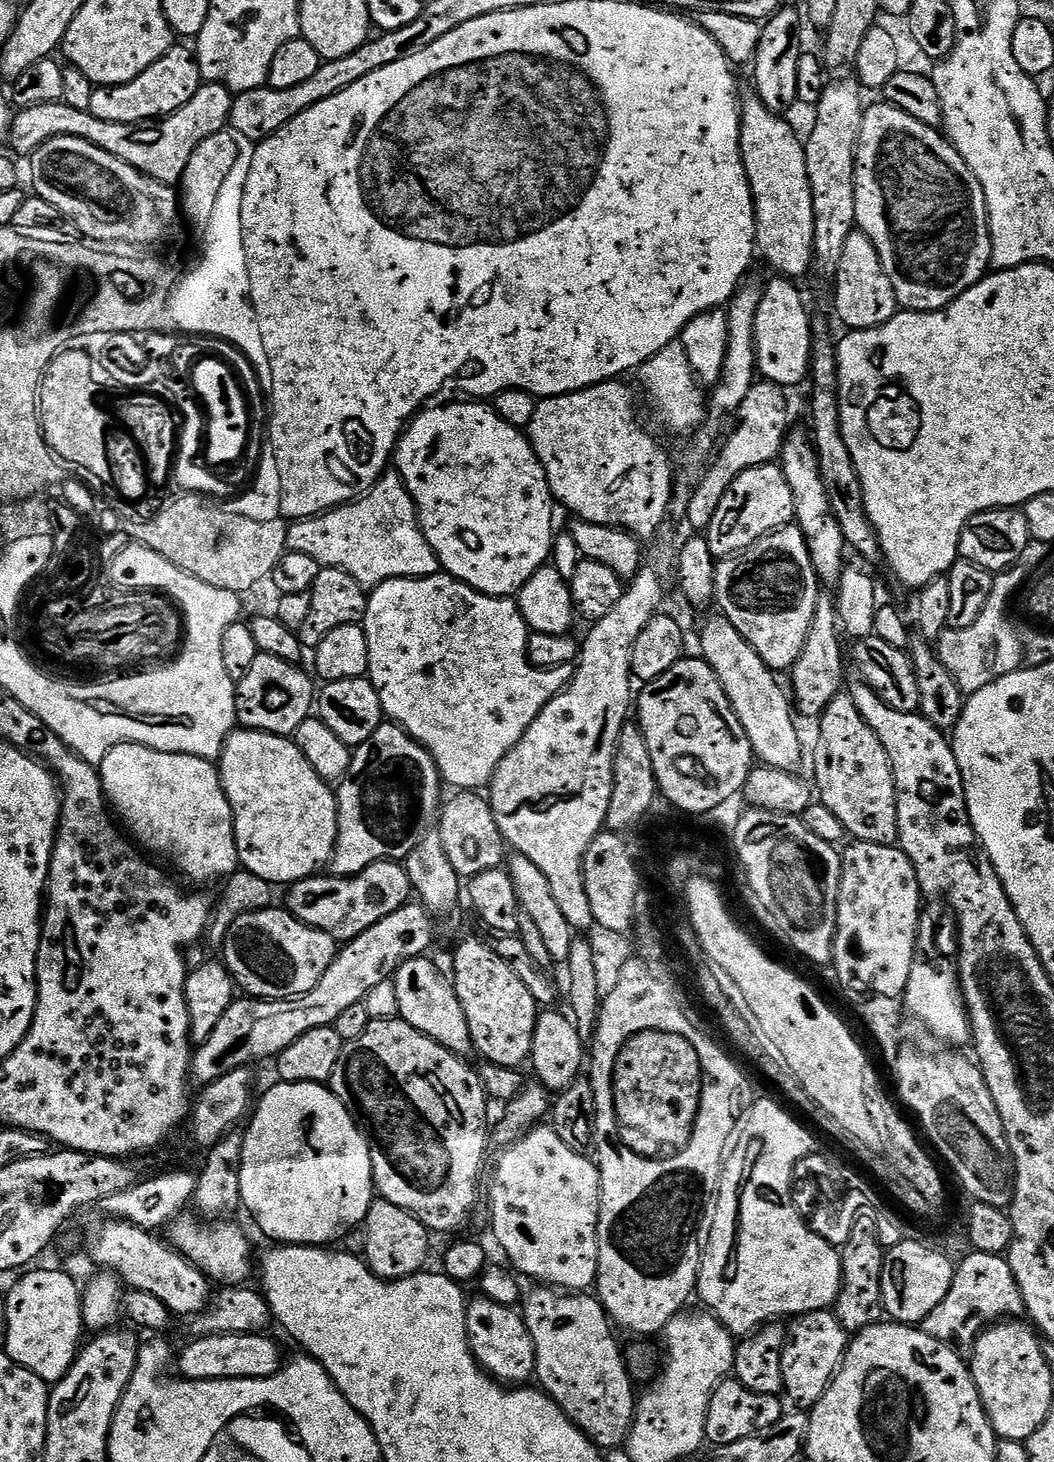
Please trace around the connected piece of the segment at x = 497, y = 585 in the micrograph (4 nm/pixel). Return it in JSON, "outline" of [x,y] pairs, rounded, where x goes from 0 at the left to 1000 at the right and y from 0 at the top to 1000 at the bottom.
{"outline":[[[444,276],[448,276],[425,276],[422,279],[406,278],[396,282],[376,304],[374,320],[383,328],[383,332],[387,333],[387,337],[391,339],[398,354],[398,362],[402,363],[408,373],[414,377],[418,389],[424,393],[430,394],[432,397],[446,400],[457,406],[486,409],[492,406],[495,401],[499,401],[499,398],[503,398],[503,395],[510,389],[521,385],[520,380],[524,378],[524,347],[526,348],[524,336],[520,332],[518,321],[514,321],[514,316],[510,316],[500,298],[494,293],[484,291],[484,289],[475,286],[466,276]]]}

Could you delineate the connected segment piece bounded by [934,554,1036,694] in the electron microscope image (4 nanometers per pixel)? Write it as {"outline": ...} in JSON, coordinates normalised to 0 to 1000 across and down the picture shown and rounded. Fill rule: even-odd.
{"outline":[[[973,379],[966,385],[948,392],[942,396],[939,410],[935,412],[935,415],[932,415],[928,425],[916,430],[898,429],[892,434],[892,437],[887,438],[887,447],[891,449],[894,456],[901,460],[905,466],[915,475],[932,472],[932,469],[939,469],[939,466],[969,456],[972,445],[968,441],[966,430],[956,425],[956,410],[971,401],[975,391],[981,391],[982,389],[982,382],[979,379]]]}

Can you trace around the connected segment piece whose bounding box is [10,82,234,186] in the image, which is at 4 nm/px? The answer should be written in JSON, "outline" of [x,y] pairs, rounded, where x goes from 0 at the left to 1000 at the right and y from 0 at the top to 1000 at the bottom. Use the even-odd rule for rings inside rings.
{"outline":[[[194,56],[184,64],[184,67],[162,79],[126,85],[97,83],[97,81],[89,81],[87,77],[70,75],[70,73],[60,70],[55,71],[44,70],[40,73],[18,75],[12,79],[10,103],[16,107],[28,108],[36,103],[36,100],[40,100],[46,96],[56,93],[73,93],[108,105],[108,108],[127,114],[133,118],[138,118],[142,122],[167,127],[175,122],[175,117],[184,103],[188,103],[188,100],[192,100],[192,97],[199,94],[199,92],[209,92],[217,87],[221,68],[221,63],[214,59]]]}

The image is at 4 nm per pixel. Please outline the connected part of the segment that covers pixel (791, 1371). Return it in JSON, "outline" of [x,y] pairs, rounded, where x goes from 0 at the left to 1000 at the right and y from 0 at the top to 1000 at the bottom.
{"outline":[[[789,896],[766,897],[747,904],[742,921],[742,945],[743,954],[751,957],[752,964],[769,964],[782,956],[797,938],[806,916],[806,911],[797,906]]]}

